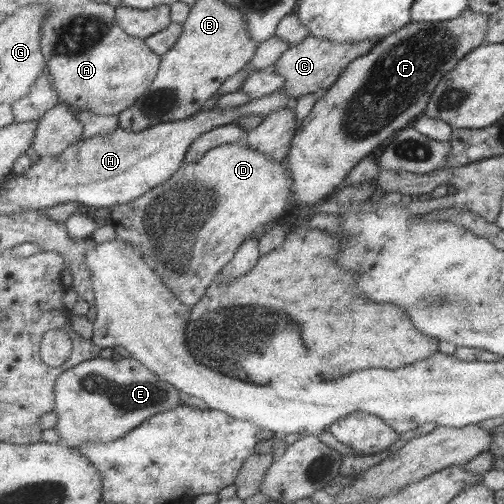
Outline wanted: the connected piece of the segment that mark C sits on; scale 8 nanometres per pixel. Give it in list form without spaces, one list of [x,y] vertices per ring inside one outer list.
[[[307,36],[307,39],[302,40],[299,44],[289,45],[289,48],[272,65],[273,73],[283,77],[283,82],[278,90],[282,90],[292,100],[311,92],[322,93],[335,82],[337,75],[345,70],[345,66],[349,62],[367,54],[372,46],[380,40],[361,40],[359,42],[335,44],[330,40]]]

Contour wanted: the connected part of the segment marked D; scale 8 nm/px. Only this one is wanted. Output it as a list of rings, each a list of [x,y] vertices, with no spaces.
[[[243,137],[239,141],[214,146],[205,154],[202,154],[202,157],[195,162],[182,162],[179,168],[165,182],[154,186],[151,190],[145,192],[145,194],[127,202],[127,204],[116,204],[113,206],[111,209],[111,220],[113,220],[111,223],[114,227],[113,234],[116,238],[124,239],[137,246],[137,250],[141,252],[141,256],[148,261],[153,272],[162,280],[162,283],[168,288],[169,292],[173,293],[181,304],[192,307],[203,296],[205,289],[214,280],[217,272],[223,268],[222,266],[228,260],[231,260],[233,253],[241,242],[247,239],[249,235],[252,235],[253,232],[262,231],[268,225],[274,223],[285,212],[287,200],[289,200],[292,194],[291,185],[292,180],[285,160],[281,159],[278,161],[262,152],[251,149],[250,146],[245,144],[245,137]]]

